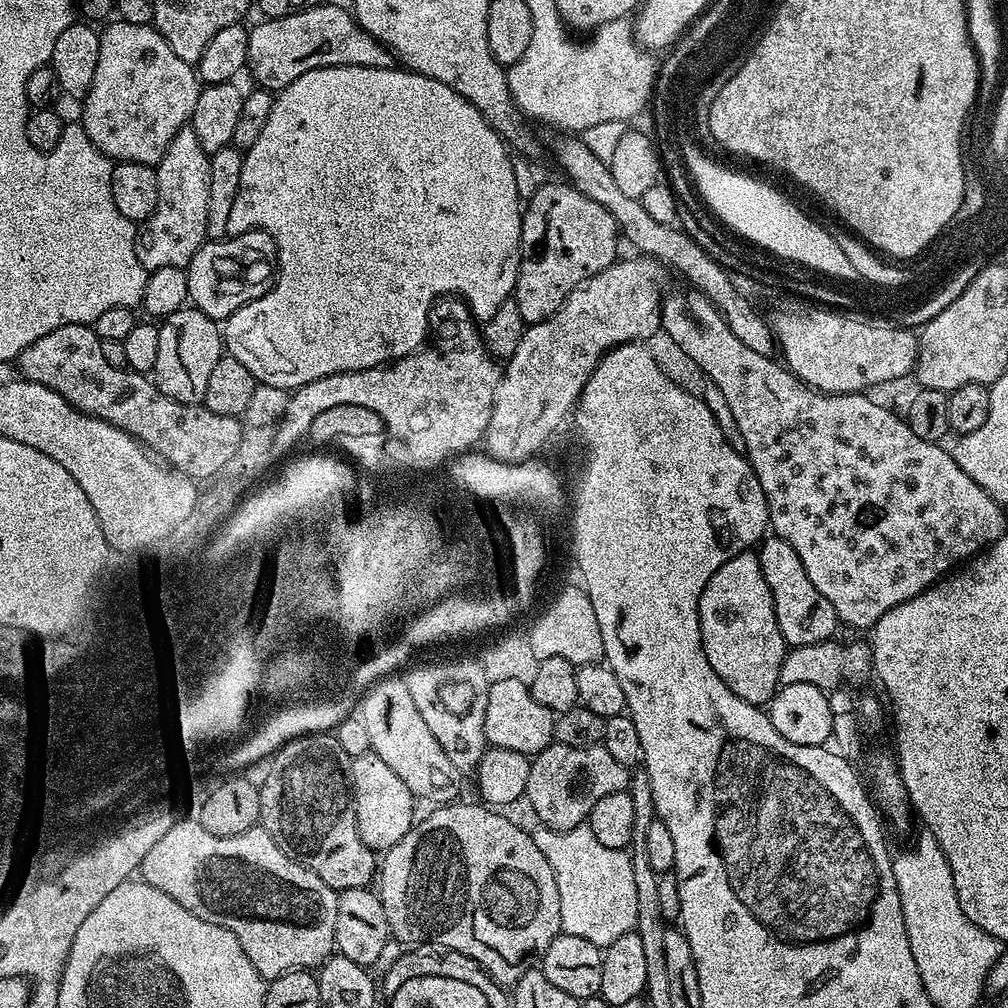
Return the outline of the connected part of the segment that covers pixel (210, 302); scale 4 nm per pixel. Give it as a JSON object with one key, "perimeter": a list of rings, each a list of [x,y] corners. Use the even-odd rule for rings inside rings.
{"perimeter":[[[238,232],[222,240],[208,240],[187,266],[187,299],[202,314],[223,322],[242,306],[262,298],[274,287],[278,265],[276,243],[269,232]]]}

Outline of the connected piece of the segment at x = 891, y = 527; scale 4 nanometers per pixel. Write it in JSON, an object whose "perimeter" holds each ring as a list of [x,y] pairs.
{"perimeter":[[[687,291],[672,292],[669,296],[667,293],[663,297],[660,306],[660,327],[663,335],[668,335],[716,383],[716,388],[720,391],[720,396],[724,399],[724,404],[728,407],[741,438],[744,439],[742,448],[762,486],[762,494],[766,494],[771,531],[786,542],[790,542],[790,546],[794,546],[798,558],[802,558],[802,566],[806,566],[806,574],[810,574],[810,582],[814,582],[818,592],[825,595],[826,602],[834,606],[841,625],[849,624],[852,628],[870,630],[878,622],[878,618],[886,614],[886,610],[922,594],[941,578],[949,575],[954,566],[963,565],[969,558],[983,552],[999,536],[1005,535],[1005,509],[998,502],[994,502],[994,498],[990,498],[990,494],[986,494],[986,490],[982,490],[982,486],[978,486],[978,482],[974,482],[974,478],[970,478],[966,470],[958,466],[958,462],[947,447],[940,448],[944,446],[918,438],[918,434],[910,430],[907,419],[900,417],[899,420],[890,409],[883,408],[876,400],[871,400],[868,397],[871,395],[847,392],[839,396],[833,392],[819,392],[817,388],[802,383],[783,363],[775,364],[775,359],[754,354],[754,350],[748,349],[743,342],[738,342],[738,338],[734,338],[734,330],[730,330],[730,326],[724,320],[724,315],[700,291]]]}

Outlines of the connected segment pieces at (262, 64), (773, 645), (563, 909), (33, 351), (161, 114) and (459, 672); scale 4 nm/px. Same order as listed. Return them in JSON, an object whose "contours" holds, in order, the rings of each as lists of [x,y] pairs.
{"contours":[[[[321,2],[310,10],[302,10],[302,14],[290,14],[286,18],[273,20],[264,18],[259,21],[261,24],[251,25],[246,46],[247,75],[252,75],[259,87],[279,90],[290,86],[290,82],[302,78],[302,74],[315,68],[393,67],[394,57],[389,48],[366,34],[355,15],[347,7],[344,8]]],[[[755,551],[740,552],[730,558],[706,582],[700,595],[700,633],[706,662],[714,666],[714,674],[738,698],[757,706],[767,705],[781,687],[780,671],[786,645],[782,630],[778,630],[774,598],[770,586],[766,586],[760,557]]],[[[587,823],[561,832],[536,826],[530,835],[534,846],[546,854],[546,862],[554,870],[554,882],[558,882],[561,932],[586,938],[603,950],[614,938],[635,929],[638,890],[634,890],[632,857],[625,849],[602,846]]],[[[71,324],[50,330],[38,342],[26,346],[18,357],[18,372],[25,380],[33,380],[50,390],[62,394],[66,402],[70,402],[80,412],[99,420],[110,422],[126,434],[140,441],[149,452],[155,454],[163,463],[184,472],[197,481],[207,481],[216,470],[234,458],[240,446],[242,424],[235,416],[214,414],[214,410],[205,408],[203,404],[183,404],[158,390],[155,383],[147,375],[133,372],[128,368],[110,366],[102,354],[96,331],[86,324]]],[[[119,18],[112,22],[108,29],[100,32],[98,66],[94,66],[94,82],[90,82],[90,90],[82,98],[84,113],[80,120],[88,135],[87,143],[93,144],[109,160],[155,166],[166,154],[170,142],[174,142],[174,134],[185,128],[194,114],[202,81],[197,69],[182,62],[182,58],[170,50],[170,42],[166,42],[164,35],[152,24],[135,24]]],[[[476,658],[470,660],[436,660],[433,664],[409,667],[403,677],[406,690],[422,714],[430,734],[438,738],[438,746],[450,758],[450,762],[462,774],[468,774],[480,763],[486,747],[484,719],[488,701],[488,683],[482,674],[482,666]]]]}

